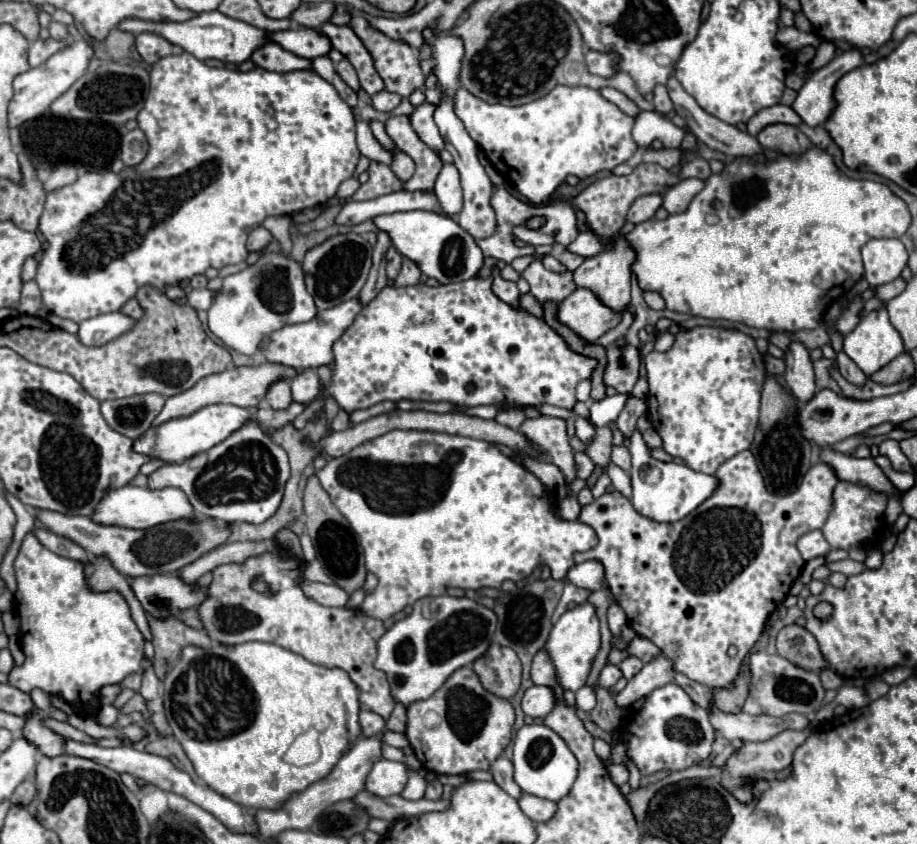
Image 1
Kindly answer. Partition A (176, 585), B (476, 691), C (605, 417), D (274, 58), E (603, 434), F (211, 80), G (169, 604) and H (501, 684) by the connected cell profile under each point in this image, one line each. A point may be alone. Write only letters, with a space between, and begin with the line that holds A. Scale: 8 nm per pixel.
A G
B
C
D
E
F
H

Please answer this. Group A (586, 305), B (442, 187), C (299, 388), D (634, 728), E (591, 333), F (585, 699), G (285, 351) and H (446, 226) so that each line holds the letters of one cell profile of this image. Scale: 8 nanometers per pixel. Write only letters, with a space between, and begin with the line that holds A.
A E
B
C
D
F
G
H

